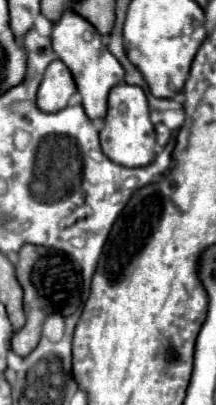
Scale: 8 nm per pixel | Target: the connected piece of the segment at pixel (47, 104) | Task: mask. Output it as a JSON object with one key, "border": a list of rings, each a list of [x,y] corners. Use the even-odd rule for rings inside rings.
{"border":[[[57,58],[45,70],[43,82],[37,92],[37,104],[39,108],[43,108],[43,112],[57,112],[59,108],[67,106],[75,90],[75,80],[69,68]]]}

